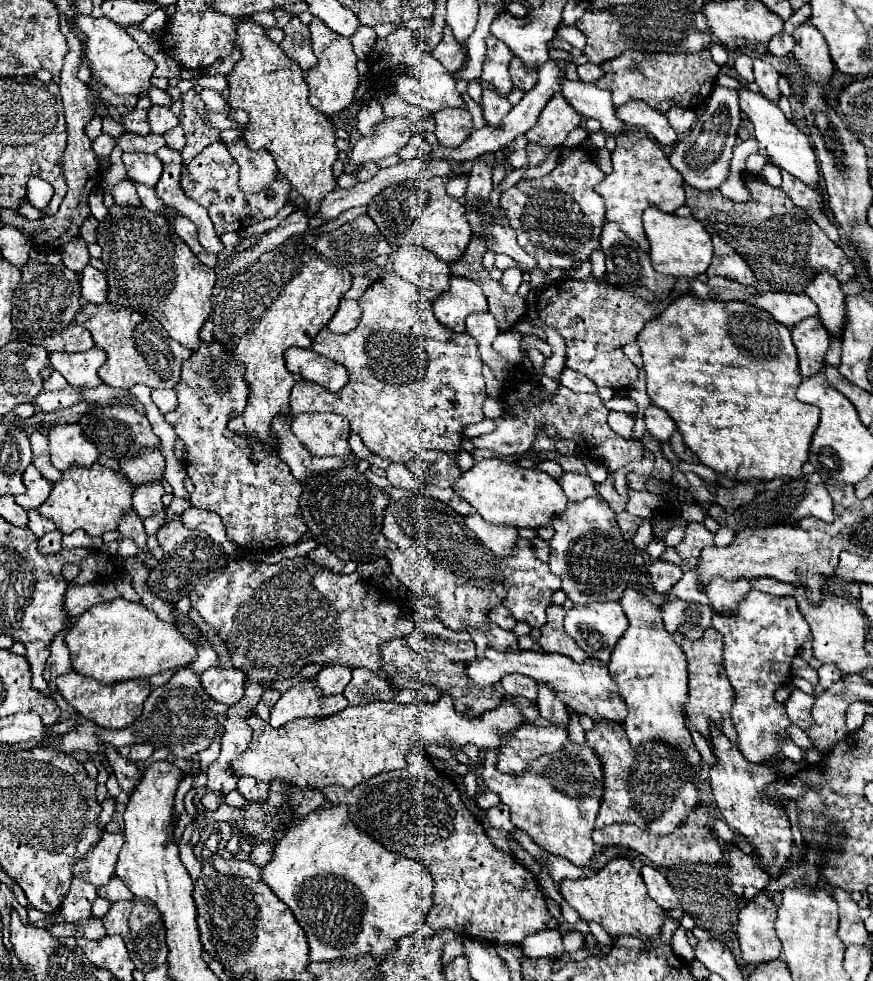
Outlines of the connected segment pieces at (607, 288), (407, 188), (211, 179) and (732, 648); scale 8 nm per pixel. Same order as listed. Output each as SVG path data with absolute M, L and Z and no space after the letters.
M590 275L588 279L572 279L566 277L548 289L544 289L538 297L538 313L540 317L556 327L560 335L566 339L566 367L586 375L598 387L610 387L614 391L626 391L638 379L636 365L622 353L626 343L634 343L642 327L658 317L670 299L664 301L646 301L642 297L632 295L630 291L622 291L620 287L608 283L606 279L596 279Z
M444 177L410 179L406 183L392 185L368 205L368 215L374 219L392 249L412 243L432 251L436 257L448 263L456 261L472 239L472 229L466 221L466 209L458 199L446 193Z
M216 141L208 145L196 159L186 163L180 175L180 185L184 193L188 193L188 197L192 197L208 211L208 217L212 219L218 235L226 231L242 231L248 225L274 217L290 197L290 185L288 181L284 181L284 177L280 177L280 173L276 173L272 185L268 185L264 193L254 193L254 195L252 193L246 195L240 193L240 189L236 189L236 173L238 173L236 161L232 161L226 145L222 141Z
M758 589L744 597L734 617L714 613L712 627L724 637L724 667L736 693L730 717L736 725L738 749L752 763L768 763L782 751L782 741L790 741L786 729L792 725L784 703L778 703L774 693L790 677L790 663L798 647L810 641L810 627L792 597L776 597Z

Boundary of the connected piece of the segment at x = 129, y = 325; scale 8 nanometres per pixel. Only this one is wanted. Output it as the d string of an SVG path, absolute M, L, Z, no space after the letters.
M86 301L74 319L92 333L94 345L106 351L108 359L98 369L98 375L104 383L118 389L130 389L134 383L144 383L152 389L172 389L180 381L182 361L192 355L190 349L168 337L166 329L152 319L152 313L116 309L110 301L104 305L88 305Z

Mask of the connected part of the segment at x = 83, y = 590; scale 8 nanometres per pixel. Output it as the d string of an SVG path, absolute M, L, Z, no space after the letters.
M94 581L88 585L68 585L64 595L64 609L70 617L78 617L84 611L88 611L92 605L102 601L112 601L118 597L118 591L114 585L108 585L104 581Z

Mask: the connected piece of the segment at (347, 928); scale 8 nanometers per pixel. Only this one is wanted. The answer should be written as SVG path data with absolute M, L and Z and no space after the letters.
M344 805L320 807L308 813L302 823L292 827L276 843L272 861L262 867L262 881L270 885L270 889L300 921L308 935L312 961L332 961L340 957L354 959L366 953L386 957L394 951L400 937L414 933L426 919L434 891L432 875L424 865L408 857L400 857L378 845L378 841L372 841L364 831L360 833L360 829L348 819L348 809L344 809Z

